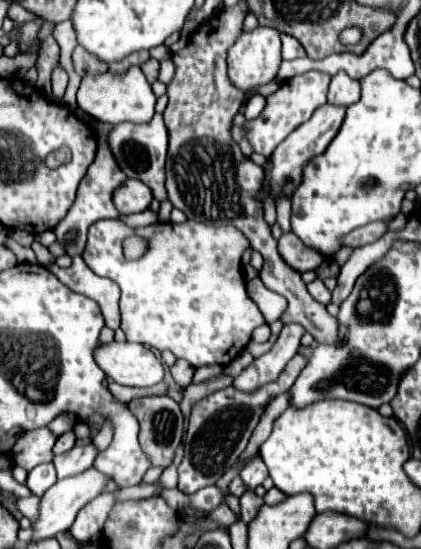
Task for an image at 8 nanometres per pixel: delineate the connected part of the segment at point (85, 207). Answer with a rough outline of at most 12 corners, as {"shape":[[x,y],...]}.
{"shape":[[95,121],[97,157],[77,199],[55,227],[69,257],[81,255],[89,227],[119,217],[113,191],[125,183],[109,133]]}

